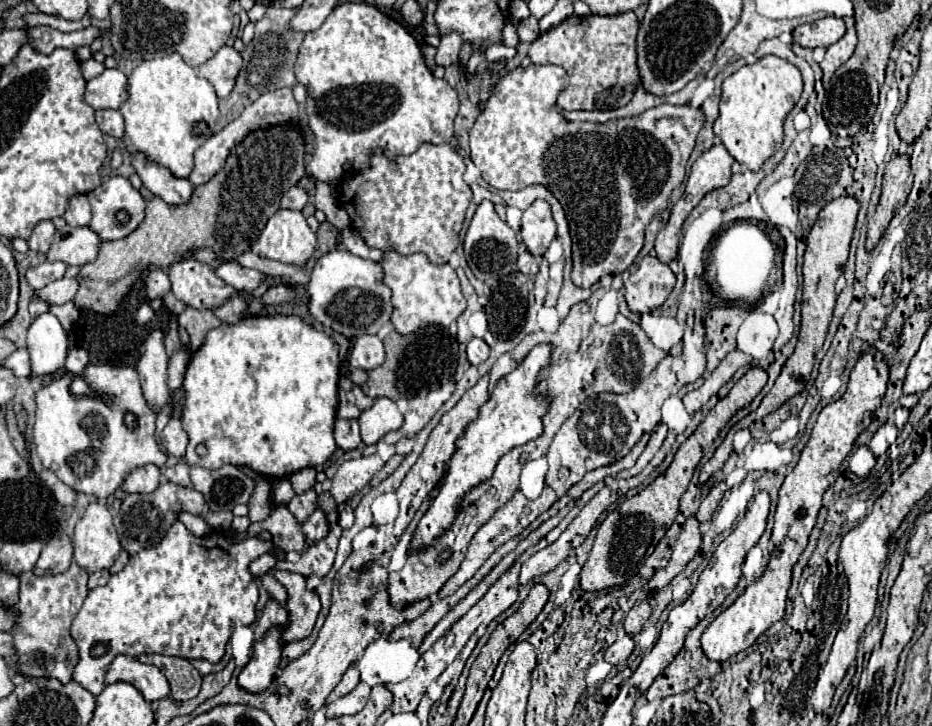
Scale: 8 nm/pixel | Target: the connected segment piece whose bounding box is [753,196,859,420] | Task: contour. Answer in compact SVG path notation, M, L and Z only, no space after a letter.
M849 196L829 202L819 212L815 226L811 228L811 232L805 240L807 248L805 248L805 258L803 258L803 300L801 300L799 340L797 340L795 352L785 362L775 386L763 398L759 408L753 412L755 420L761 420L763 416L775 412L781 404L785 404L789 398L799 394L811 376L811 368L815 364L815 354L823 346L823 340L825 340L825 334L827 334L827 328L831 322L831 314L835 308L835 282L841 276L843 266L849 256L849 242L851 242L855 220L857 220L857 210L859 210L857 200L849 198Z

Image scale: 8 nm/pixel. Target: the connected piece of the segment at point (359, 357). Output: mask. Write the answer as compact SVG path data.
M359 336L353 342L349 354L349 364L353 368L369 370L383 364L385 349L383 342L377 336Z

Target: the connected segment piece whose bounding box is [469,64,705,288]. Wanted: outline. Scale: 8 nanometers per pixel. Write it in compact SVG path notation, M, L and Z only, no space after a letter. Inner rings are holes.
M529 64L527 68L513 68L507 74L503 74L491 88L491 96L485 102L483 112L479 114L479 118L475 120L471 132L469 132L469 146L471 146L471 160L473 164L481 170L485 182L497 190L521 190L527 188L529 184L543 184L545 188L549 188L553 192L553 196L563 204L563 210L567 214L569 226L571 226L571 236L573 236L573 272L571 278L577 286L581 288L591 288L603 274L621 274L625 272L635 256L639 254L639 250L643 248L643 232L647 228L647 224L661 214L667 208L667 200L673 192L675 186L679 186L685 178L685 164L689 160L689 154L693 152L695 146L695 138L697 132L703 128L705 124L705 114L701 108L693 108L689 104L681 104L681 106L671 106L671 104L661 104L657 108L651 108L639 116L631 116L631 118L621 118L621 120L609 120L605 124L597 124L597 122L569 122L561 116L561 112L557 110L557 96L565 90L567 86L567 72L561 66L555 64Z

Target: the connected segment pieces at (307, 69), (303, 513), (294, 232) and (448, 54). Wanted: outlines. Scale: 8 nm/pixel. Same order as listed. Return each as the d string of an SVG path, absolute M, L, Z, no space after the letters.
M367 2L339 4L319 30L305 34L295 62L295 76L307 88L307 120L317 138L311 158L305 162L305 172L313 180L339 180L345 162L367 168L369 156L377 148L395 158L413 154L423 142L443 144L453 140L453 120L459 110L457 92L447 80L437 80L431 74L413 34Z
M307 490L303 494L293 496L293 500L287 504L287 508L297 518L297 522L303 524L313 514L313 510L317 508L317 494L315 494L315 490Z
M279 210L269 218L267 226L259 234L253 252L261 258L271 258L287 264L305 264L317 246L315 232L307 226L301 212Z
M449 32L449 34L441 36L441 44L439 44L439 48L437 48L437 56L435 56L437 64L439 64L439 66L455 64L461 46L463 46L463 40L461 40L459 32Z

